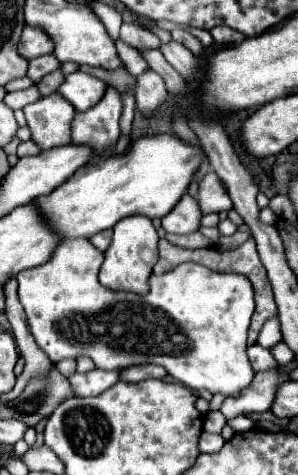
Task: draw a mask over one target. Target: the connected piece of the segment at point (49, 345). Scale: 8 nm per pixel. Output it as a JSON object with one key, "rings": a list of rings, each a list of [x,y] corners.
{"rings":[[[65,239],[57,245],[57,249],[53,251],[51,259],[39,267],[33,267],[33,269],[25,269],[17,275],[17,281],[19,281],[19,301],[29,317],[29,325],[31,325],[31,331],[33,331],[33,337],[37,341],[37,345],[49,355],[49,359],[53,363],[61,361],[61,359],[67,359],[67,357],[73,357],[77,359],[79,355],[87,355],[95,361],[97,367],[101,369],[121,369],[121,367],[131,367],[131,365],[143,365],[143,363],[157,363],[157,365],[163,365],[167,369],[167,373],[177,379],[179,383],[183,383],[185,387],[193,389],[193,391],[201,391],[201,389],[207,389],[209,393],[217,395],[225,395],[225,397],[237,397],[241,395],[243,389],[247,389],[253,381],[253,375],[255,371],[251,369],[251,363],[247,353],[247,336],[249,323],[251,323],[251,315],[253,315],[253,287],[249,283],[249,279],[245,275],[237,275],[237,273],[219,273],[211,271],[209,268],[194,262],[185,262],[181,265],[177,265],[173,271],[167,271],[165,275],[151,275],[151,281],[149,281],[149,293],[145,297],[137,297],[137,293],[129,293],[129,291],[109,291],[107,287],[103,287],[98,281],[98,272],[103,263],[104,254],[101,251],[97,251],[97,247],[93,247],[93,243],[89,239]]]}

